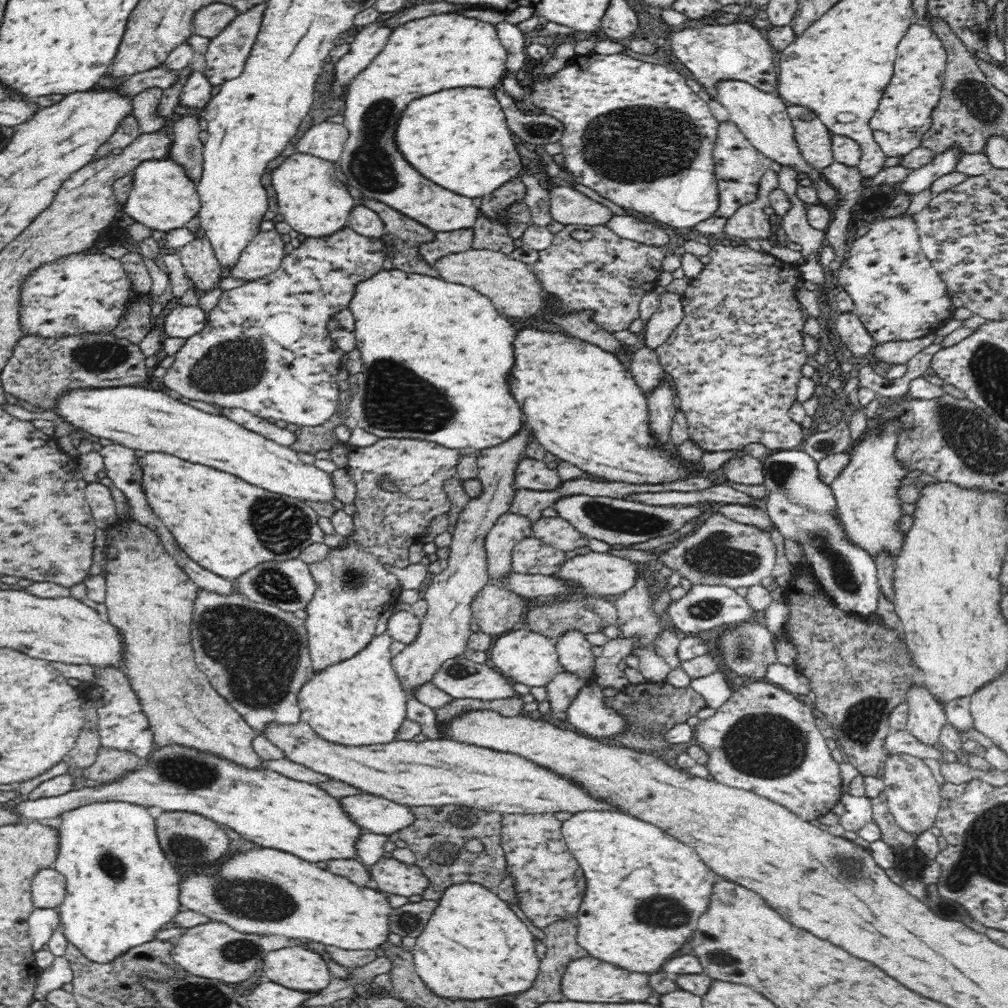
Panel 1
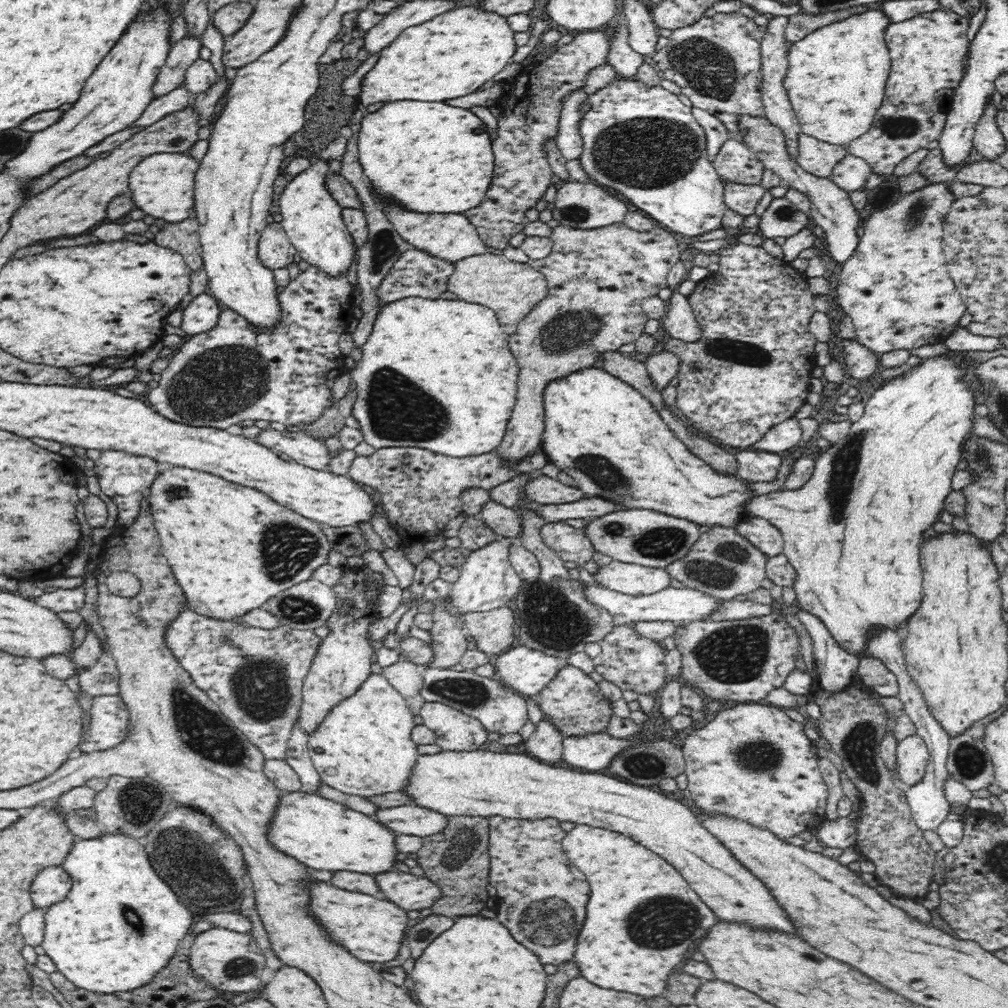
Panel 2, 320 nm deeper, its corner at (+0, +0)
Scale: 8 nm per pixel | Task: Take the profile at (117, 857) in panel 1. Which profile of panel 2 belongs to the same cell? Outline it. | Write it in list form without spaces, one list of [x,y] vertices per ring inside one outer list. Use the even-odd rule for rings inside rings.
[[[105,833],[97,839],[80,839],[75,842],[62,865],[71,876],[72,886],[64,900],[49,906],[45,910],[44,936],[40,944],[52,963],[56,965],[57,971],[62,973],[77,988],[95,994],[106,994],[107,996],[120,994],[120,992],[132,992],[132,990],[138,990],[138,988],[144,988],[144,986],[152,984],[158,973],[166,968],[169,960],[176,954],[179,942],[182,942],[184,937],[192,931],[192,928],[190,928],[192,926],[192,914],[178,902],[178,896],[170,890],[170,886],[164,880],[158,878],[158,874],[150,866],[146,849],[140,845],[138,840],[126,837],[122,833]]]

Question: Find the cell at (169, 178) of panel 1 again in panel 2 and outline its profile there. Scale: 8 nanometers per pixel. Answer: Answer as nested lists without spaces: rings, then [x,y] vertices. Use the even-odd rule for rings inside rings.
[[[159,153],[144,158],[132,169],[129,176],[130,192],[136,208],[170,223],[195,217],[194,174],[198,169],[199,162],[189,153]]]

